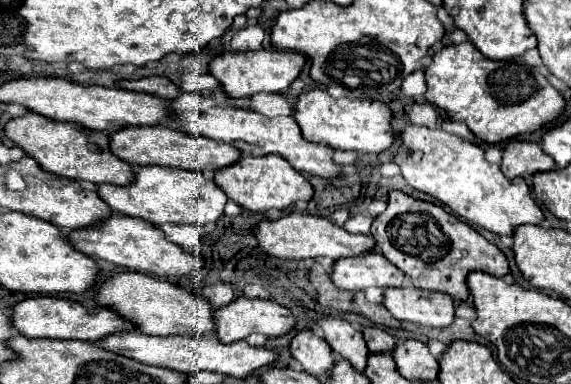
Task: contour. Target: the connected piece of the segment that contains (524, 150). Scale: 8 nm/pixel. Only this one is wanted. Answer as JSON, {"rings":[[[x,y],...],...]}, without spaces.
{"rings":[[[509,141],[503,149],[501,171],[505,177],[527,177],[537,171],[551,171],[555,169],[555,161],[541,151],[537,143],[531,141]]]}

